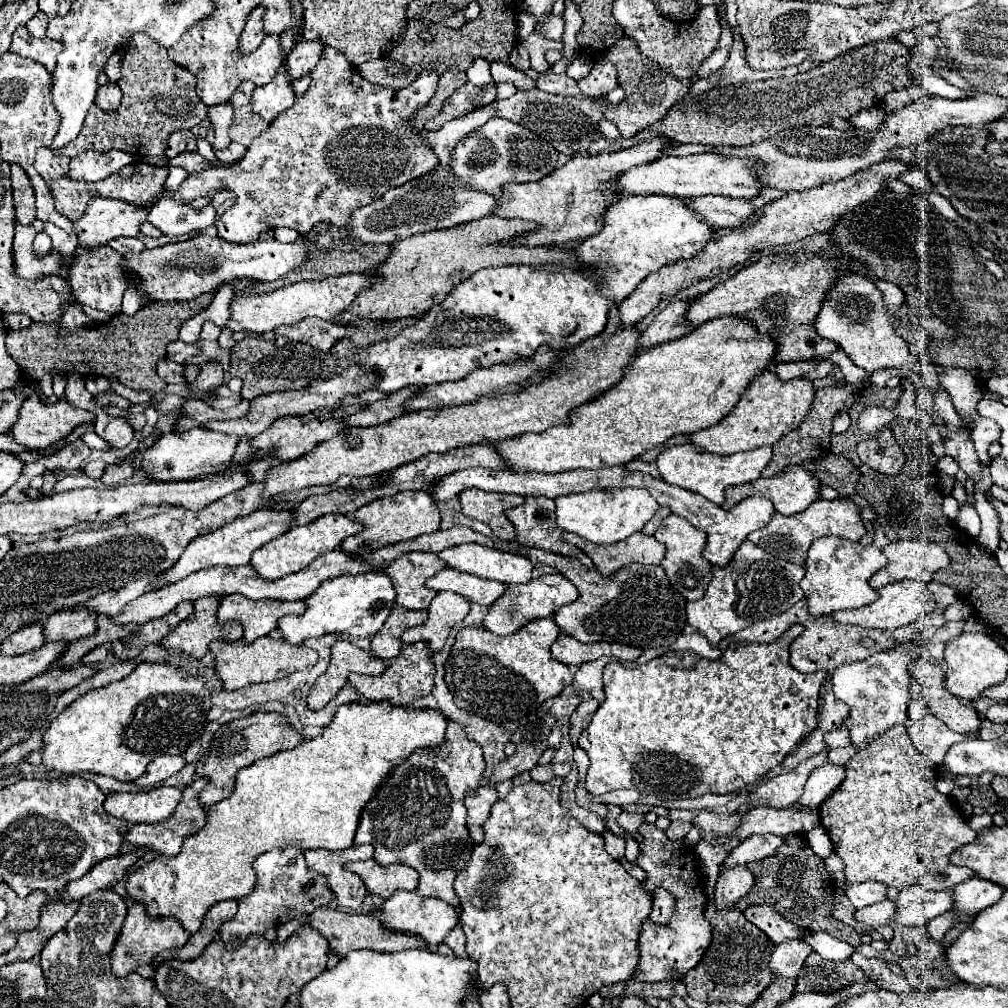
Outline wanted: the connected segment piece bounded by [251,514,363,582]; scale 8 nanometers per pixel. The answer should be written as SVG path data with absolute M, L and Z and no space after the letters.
M325 514L309 524L303 526L295 526L291 528L287 534L275 538L275 542L269 542L267 546L261 546L259 550L253 552L251 556L251 568L265 580L275 582L287 574L299 572L301 568L309 566L319 554L327 552L327 550L335 550L343 538L359 532L363 526L359 526L357 522L353 522L349 516L343 514Z

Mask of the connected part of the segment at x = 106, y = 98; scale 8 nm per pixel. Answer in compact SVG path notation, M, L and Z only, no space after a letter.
M109 82L105 86L99 86L95 104L105 112L113 112L113 110L117 110L121 98L123 98L123 92L119 90L119 86L115 82Z

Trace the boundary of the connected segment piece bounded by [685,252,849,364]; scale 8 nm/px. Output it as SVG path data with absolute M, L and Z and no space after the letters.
M795 252L793 256L761 256L755 264L741 268L735 276L719 282L709 292L697 296L687 306L685 322L697 328L699 324L721 316L745 318L761 334L769 334L773 340L777 340L773 364L811 360L821 356L827 358L837 348L837 344L819 338L813 322L817 312L821 310L825 292L835 280L837 268L849 268L849 264L845 264L845 260L823 258L805 252Z

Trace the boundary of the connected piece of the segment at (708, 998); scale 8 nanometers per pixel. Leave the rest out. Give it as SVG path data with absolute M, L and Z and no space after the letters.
M709 906L705 912L707 922L713 926L713 942L707 948L701 962L691 968L683 984L687 988L687 994L695 1000L713 1004L713 1002L739 1002L739 1004L751 1004L757 1000L757 996L769 986L773 980L773 974L769 970L769 958L775 950L775 944L755 926L751 924L741 910L715 910L715 906Z

